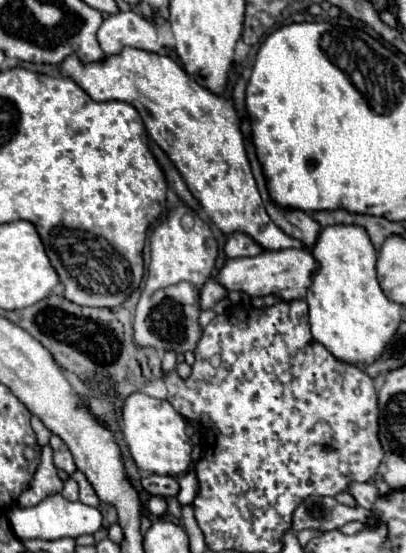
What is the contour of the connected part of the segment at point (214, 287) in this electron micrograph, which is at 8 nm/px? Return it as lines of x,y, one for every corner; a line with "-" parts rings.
217,272
211,274
211,278
205,282
205,286
203,286
203,290
201,290
201,310
213,308
219,300
227,298
227,294
229,294
227,288
221,286
221,284
215,280
215,274
217,274

